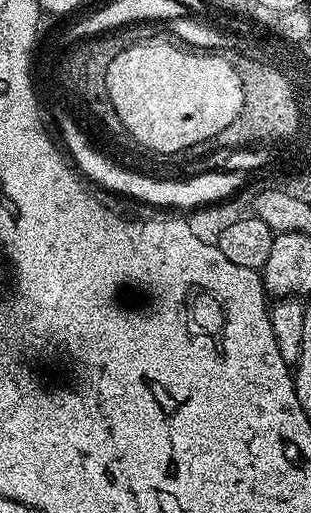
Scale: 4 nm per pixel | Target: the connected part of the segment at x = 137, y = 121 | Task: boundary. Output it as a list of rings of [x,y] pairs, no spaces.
[[[131,43],[116,54],[108,66],[107,93],[135,145],[175,149],[182,154],[186,152],[185,148],[194,148],[205,140],[213,141],[240,113],[244,90],[233,63],[229,59],[226,61],[227,57],[222,54],[203,54],[198,50],[182,48],[171,48],[168,44],[157,48],[154,44]]]

